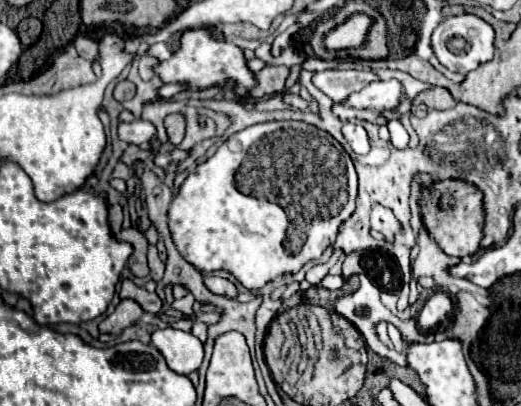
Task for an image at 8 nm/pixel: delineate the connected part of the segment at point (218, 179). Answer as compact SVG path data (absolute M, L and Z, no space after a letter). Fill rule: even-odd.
M269 121L251 125L231 135L215 151L213 157L197 165L195 173L189 173L189 177L183 181L168 211L168 225L173 243L183 255L183 259L195 265L199 271L203 273L227 271L245 289L257 291L275 277L297 273L303 265L323 255L323 251L337 237L339 225L355 211L357 173L351 165L349 165L349 179L351 181L347 193L347 153L341 147L341 143L335 141L329 133L303 121ZM303 203L307 203L303 211L303 237L297 237L297 243L289 243L285 249L283 239L287 229L293 227L301 231L301 223L293 223L287 209L303 209ZM311 211L319 213L317 229L315 229L315 217L309 219Z

